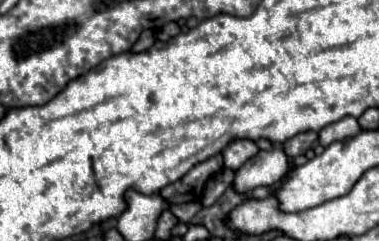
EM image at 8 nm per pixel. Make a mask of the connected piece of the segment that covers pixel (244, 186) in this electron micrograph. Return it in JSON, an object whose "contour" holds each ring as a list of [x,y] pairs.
{"contour":[[[274,148],[270,152],[260,150],[258,156],[250,158],[240,170],[236,170],[232,188],[240,194],[248,194],[258,186],[270,186],[278,182],[288,170],[286,154],[282,148]]]}

